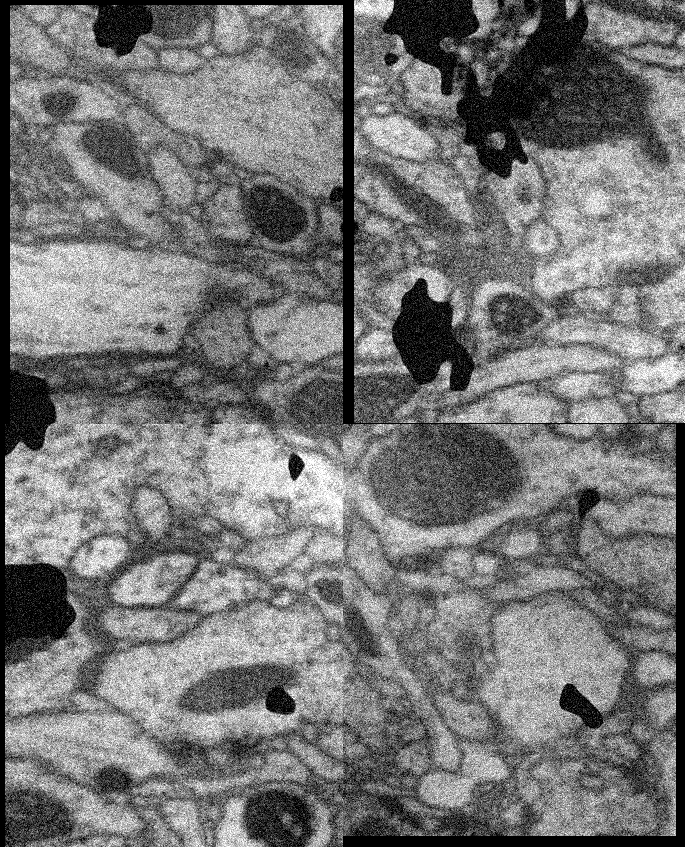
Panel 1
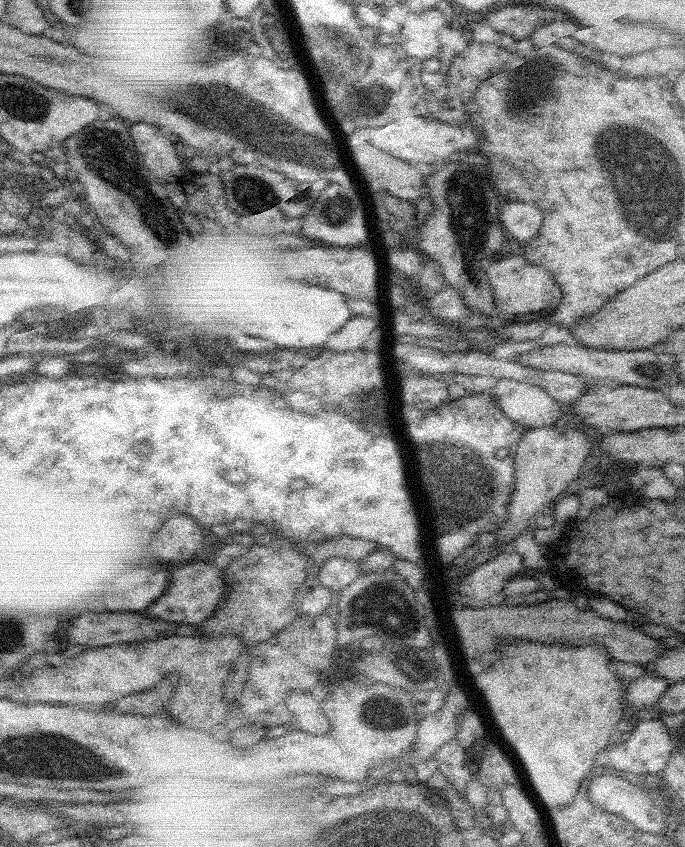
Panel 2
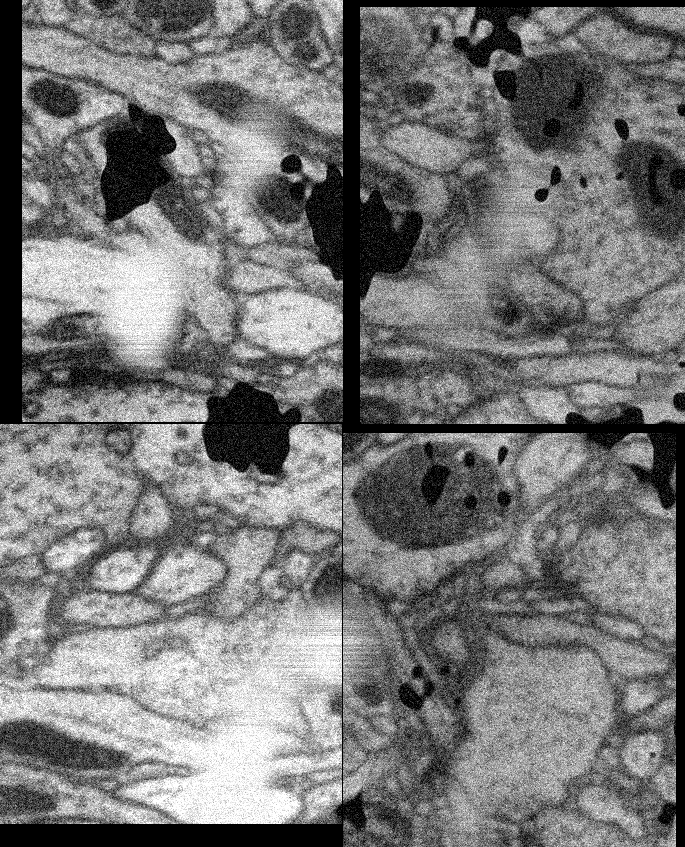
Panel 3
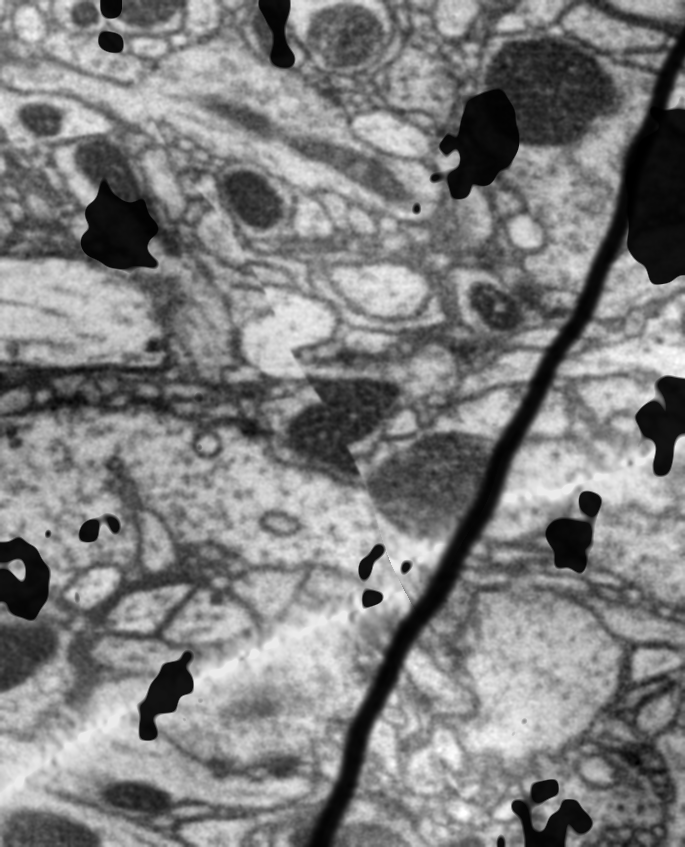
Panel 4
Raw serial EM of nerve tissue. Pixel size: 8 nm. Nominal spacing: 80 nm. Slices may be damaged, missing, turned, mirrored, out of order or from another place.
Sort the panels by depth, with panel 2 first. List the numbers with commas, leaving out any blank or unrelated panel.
2, 3, 4, 1

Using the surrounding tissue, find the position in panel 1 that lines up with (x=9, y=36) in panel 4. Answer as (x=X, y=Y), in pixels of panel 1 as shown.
(x=20, y=22)

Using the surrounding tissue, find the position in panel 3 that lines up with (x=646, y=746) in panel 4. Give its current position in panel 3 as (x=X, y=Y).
(x=642, y=777)

